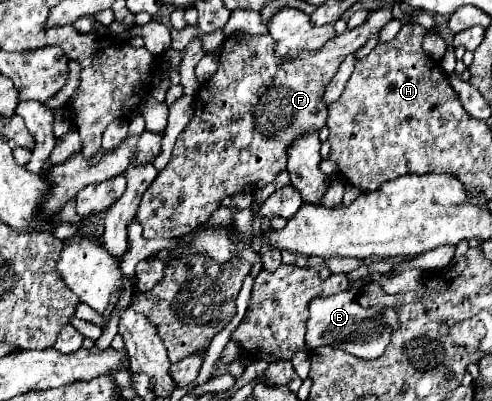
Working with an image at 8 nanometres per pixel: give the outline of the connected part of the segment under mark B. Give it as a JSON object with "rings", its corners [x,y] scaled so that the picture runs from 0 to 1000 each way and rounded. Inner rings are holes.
{"rings":[[[695,726],[671,741],[646,741],[630,756],[630,791],[622,805],[622,855],[630,870],[671,860],[732,895],[768,895],[809,820],[813,791],[793,766],[736,766],[715,726]]]}

